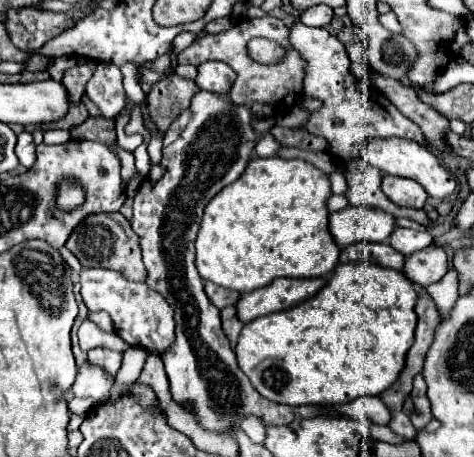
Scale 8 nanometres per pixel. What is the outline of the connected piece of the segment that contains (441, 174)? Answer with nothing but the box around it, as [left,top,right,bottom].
[363,139,455,199]

